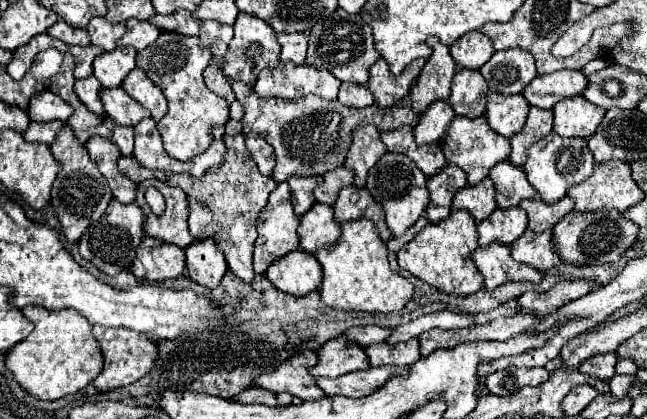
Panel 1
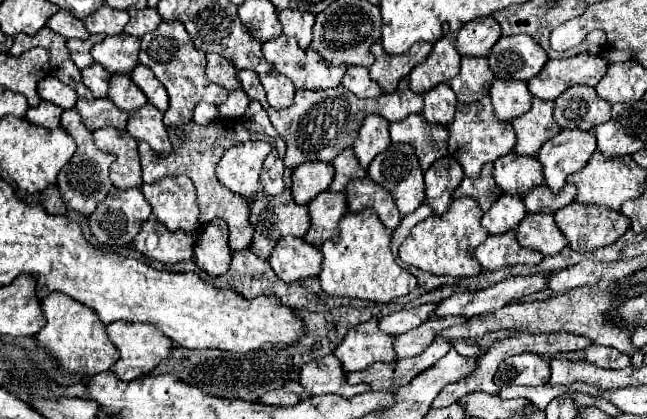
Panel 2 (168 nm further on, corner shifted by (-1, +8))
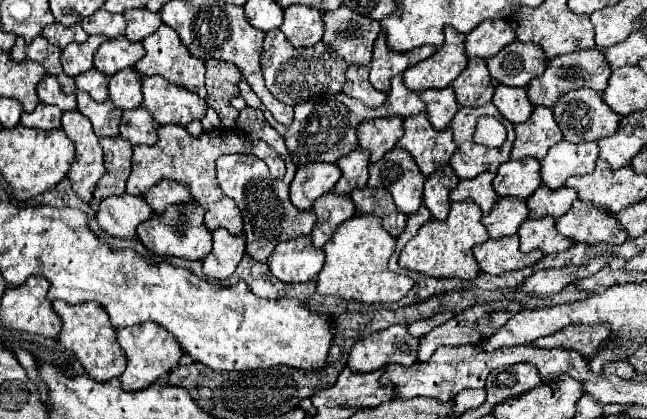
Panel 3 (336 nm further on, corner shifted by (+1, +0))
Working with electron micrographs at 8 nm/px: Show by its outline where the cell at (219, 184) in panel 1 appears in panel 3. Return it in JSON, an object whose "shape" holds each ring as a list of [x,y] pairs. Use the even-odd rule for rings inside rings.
{"shape":[[[166,124],[166,126],[158,128],[158,142],[154,146],[134,146],[132,174],[130,174],[128,182],[126,182],[126,192],[142,196],[142,194],[146,194],[148,188],[152,188],[162,178],[176,180],[180,184],[188,184],[190,192],[198,200],[198,204],[206,206],[206,210],[208,210],[206,216],[204,216],[204,224],[206,224],[208,230],[226,228],[232,234],[240,234],[242,232],[242,214],[240,214],[238,206],[234,204],[234,200],[226,198],[220,192],[220,186],[216,182],[214,162],[216,162],[218,156],[222,156],[226,152],[258,156],[260,160],[264,160],[268,164],[270,174],[274,178],[282,178],[284,176],[284,170],[286,170],[284,168],[284,160],[266,142],[246,142],[240,136],[236,136],[234,132],[228,132],[228,130],[226,130],[226,134],[224,134],[224,130],[212,130],[212,132],[204,132],[200,138],[192,138],[186,132],[184,126],[180,126],[180,124]],[[206,166],[210,168],[210,176],[206,172]]]}

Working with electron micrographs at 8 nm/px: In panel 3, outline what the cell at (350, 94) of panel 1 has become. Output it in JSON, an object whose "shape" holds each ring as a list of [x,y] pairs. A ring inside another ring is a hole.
{"shape":[[[348,66],[346,82],[342,86],[342,92],[346,96],[352,96],[352,98],[360,100],[362,104],[366,104],[370,108],[378,108],[386,100],[386,92],[376,90],[368,82],[368,66]]]}

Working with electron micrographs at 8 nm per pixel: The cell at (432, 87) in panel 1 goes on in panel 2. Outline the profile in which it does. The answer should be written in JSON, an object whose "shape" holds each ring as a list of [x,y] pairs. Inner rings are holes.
{"shape":[[[444,34],[434,42],[430,56],[410,72],[408,82],[412,92],[424,94],[434,86],[452,80],[458,70],[460,54],[454,48],[454,34]]]}

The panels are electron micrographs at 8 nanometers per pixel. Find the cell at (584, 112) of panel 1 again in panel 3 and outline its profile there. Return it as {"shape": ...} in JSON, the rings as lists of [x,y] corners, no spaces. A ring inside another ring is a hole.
{"shape":[[[582,88],[560,96],[554,104],[554,118],[568,142],[586,142],[612,136],[622,116],[610,112],[602,96]]]}

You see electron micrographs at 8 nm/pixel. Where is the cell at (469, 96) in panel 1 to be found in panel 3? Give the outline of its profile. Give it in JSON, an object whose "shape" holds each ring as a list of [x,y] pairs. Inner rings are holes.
{"shape":[[[470,60],[466,70],[452,82],[460,106],[484,106],[492,100],[494,80],[486,68],[486,60]]]}

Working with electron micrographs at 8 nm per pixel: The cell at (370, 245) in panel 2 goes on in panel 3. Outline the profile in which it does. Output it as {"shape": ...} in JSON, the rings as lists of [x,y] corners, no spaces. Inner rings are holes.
{"shape":[[[358,214],[346,220],[334,236],[324,244],[326,262],[318,274],[318,292],[360,302],[398,302],[414,286],[412,278],[388,270],[388,260],[394,252],[394,238],[382,228],[382,220],[374,214]]]}

